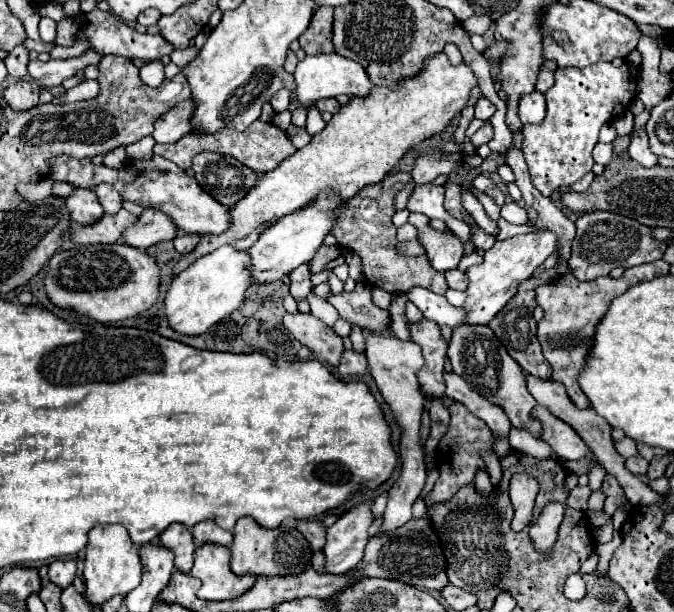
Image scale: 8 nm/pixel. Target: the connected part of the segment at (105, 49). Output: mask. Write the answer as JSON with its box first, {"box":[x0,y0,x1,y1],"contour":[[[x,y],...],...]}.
{"box":[74,10,174,62],"contour":[[[92,10],[84,16],[82,20],[82,26],[80,30],[76,32],[74,36],[74,44],[78,42],[88,42],[90,44],[90,50],[98,52],[98,54],[116,54],[116,56],[124,56],[128,60],[134,60],[134,58],[140,58],[144,62],[150,62],[150,60],[158,60],[166,54],[170,54],[174,48],[160,36],[152,36],[152,34],[140,34],[136,32],[130,24],[126,24],[124,20],[120,20],[118,16],[110,14],[110,12],[102,12],[102,10]]]}

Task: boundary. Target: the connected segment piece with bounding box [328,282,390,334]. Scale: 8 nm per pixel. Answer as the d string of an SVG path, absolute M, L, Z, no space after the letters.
M358 282L354 292L342 292L342 294L330 294L328 302L338 310L338 314L364 330L372 330L378 334L390 332L390 310L378 308L370 298L372 286L368 282Z

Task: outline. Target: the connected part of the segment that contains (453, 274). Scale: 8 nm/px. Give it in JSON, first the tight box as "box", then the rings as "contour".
{"box":[446,268,468,290],"contour":[[[454,268],[454,270],[448,270],[446,272],[446,280],[448,280],[448,286],[450,288],[454,288],[454,290],[464,290],[468,284],[466,284],[466,274],[464,272],[460,272],[458,268]]]}

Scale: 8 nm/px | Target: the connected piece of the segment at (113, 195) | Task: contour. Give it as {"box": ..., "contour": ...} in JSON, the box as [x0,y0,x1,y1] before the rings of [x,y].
{"box":[94,184,122,214],"contour":[[[98,184],[94,188],[94,192],[96,192],[96,196],[98,196],[106,214],[116,214],[122,208],[122,198],[110,184]]]}

